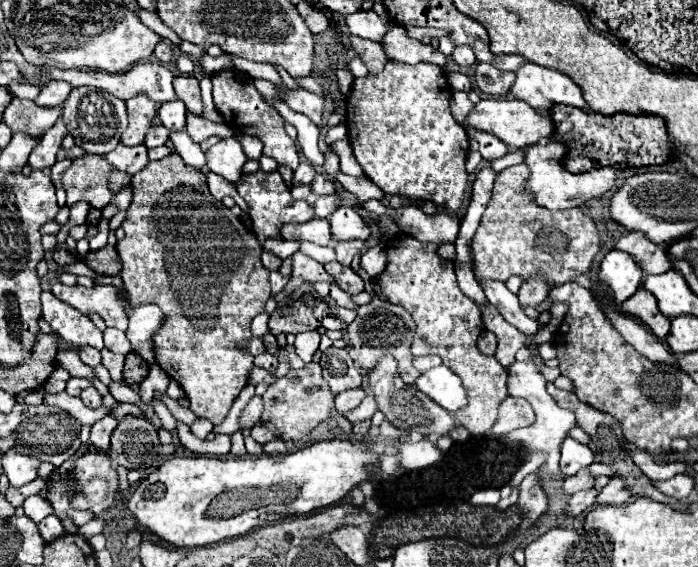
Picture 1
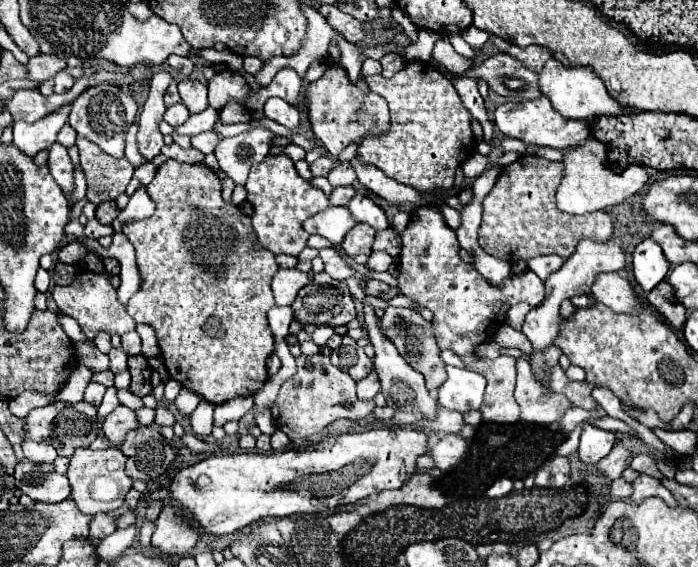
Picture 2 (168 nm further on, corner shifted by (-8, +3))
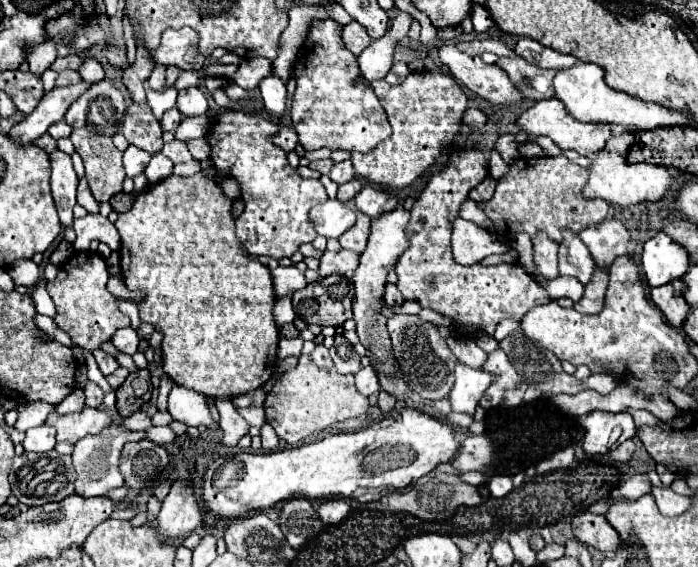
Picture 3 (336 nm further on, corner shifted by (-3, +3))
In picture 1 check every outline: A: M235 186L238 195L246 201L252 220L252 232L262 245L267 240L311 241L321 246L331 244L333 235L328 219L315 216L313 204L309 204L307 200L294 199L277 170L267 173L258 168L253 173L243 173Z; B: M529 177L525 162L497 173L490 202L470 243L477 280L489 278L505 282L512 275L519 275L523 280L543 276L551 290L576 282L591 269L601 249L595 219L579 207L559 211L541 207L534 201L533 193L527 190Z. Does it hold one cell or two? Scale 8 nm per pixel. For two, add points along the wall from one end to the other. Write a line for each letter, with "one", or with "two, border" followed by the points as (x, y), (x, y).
A: two, border (315, 216), (305, 222), (286, 223), (280, 229), (280, 235), (283, 239)
B: one

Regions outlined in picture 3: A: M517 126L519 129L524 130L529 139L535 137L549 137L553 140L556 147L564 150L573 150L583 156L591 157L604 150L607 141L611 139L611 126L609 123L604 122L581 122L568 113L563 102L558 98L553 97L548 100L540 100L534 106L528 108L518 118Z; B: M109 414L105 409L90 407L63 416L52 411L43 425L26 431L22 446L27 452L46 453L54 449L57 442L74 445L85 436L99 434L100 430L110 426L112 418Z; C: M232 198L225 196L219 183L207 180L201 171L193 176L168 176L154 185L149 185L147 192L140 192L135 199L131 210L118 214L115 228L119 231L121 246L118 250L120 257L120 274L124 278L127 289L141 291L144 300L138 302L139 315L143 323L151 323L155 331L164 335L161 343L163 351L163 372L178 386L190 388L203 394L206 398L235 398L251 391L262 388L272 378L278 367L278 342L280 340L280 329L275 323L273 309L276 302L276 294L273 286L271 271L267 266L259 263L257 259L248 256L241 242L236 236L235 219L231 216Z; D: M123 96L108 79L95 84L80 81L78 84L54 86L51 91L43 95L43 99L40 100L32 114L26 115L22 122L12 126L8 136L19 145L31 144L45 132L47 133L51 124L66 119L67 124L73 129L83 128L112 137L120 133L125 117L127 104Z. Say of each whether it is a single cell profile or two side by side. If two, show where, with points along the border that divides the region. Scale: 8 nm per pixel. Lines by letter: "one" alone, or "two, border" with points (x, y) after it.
A: one
B: two, border (43, 423), (55, 429), (56, 442)
C: one
D: two, border (91, 84), (69, 106), (63, 116), (64, 118)

